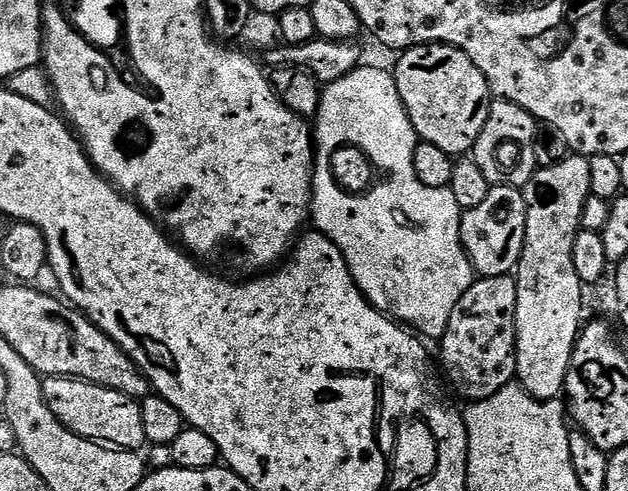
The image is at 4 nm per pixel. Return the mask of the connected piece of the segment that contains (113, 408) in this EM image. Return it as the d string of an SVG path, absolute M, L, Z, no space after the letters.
M54 375L44 379L44 400L50 413L54 413L54 417L58 417L58 421L62 421L62 425L66 425L66 429L78 437L125 451L139 452L145 446L140 404L128 395L97 383L88 383L84 379Z

